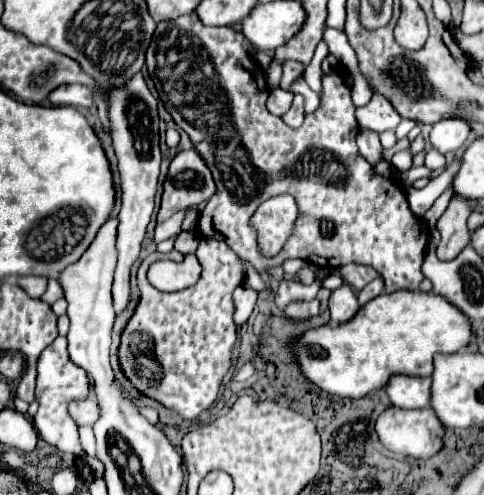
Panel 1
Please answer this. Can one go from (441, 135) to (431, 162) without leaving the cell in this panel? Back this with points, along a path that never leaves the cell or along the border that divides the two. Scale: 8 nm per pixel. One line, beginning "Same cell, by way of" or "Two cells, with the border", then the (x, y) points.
Two cells, with the border (431, 148), (434, 148), (434, 150), (438, 150), (438, 152), (440, 152), (442, 156), (445, 156)

